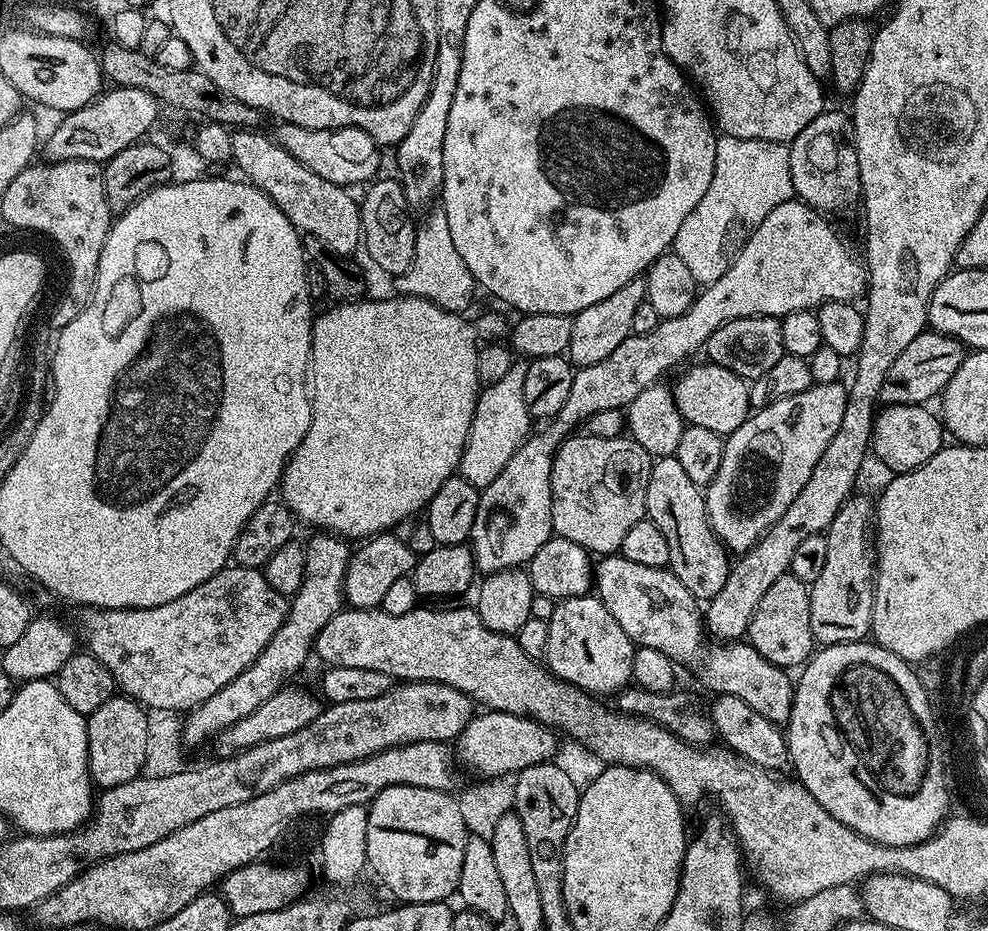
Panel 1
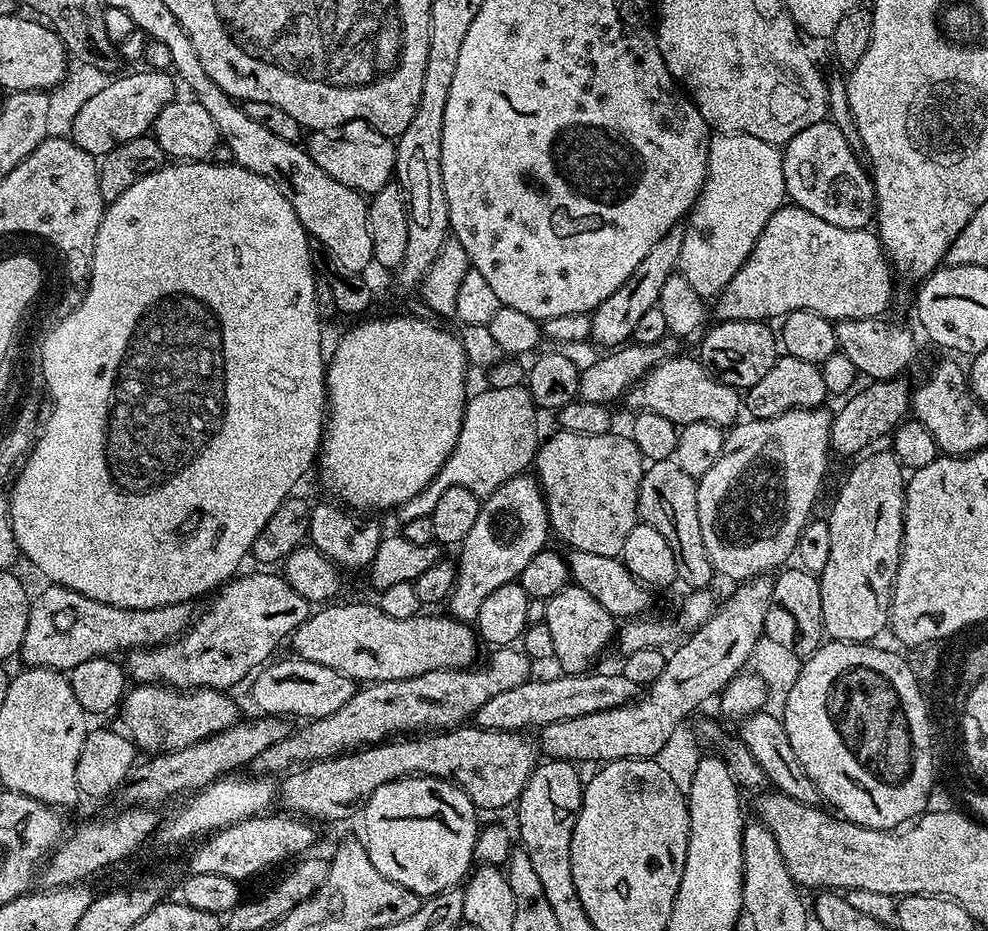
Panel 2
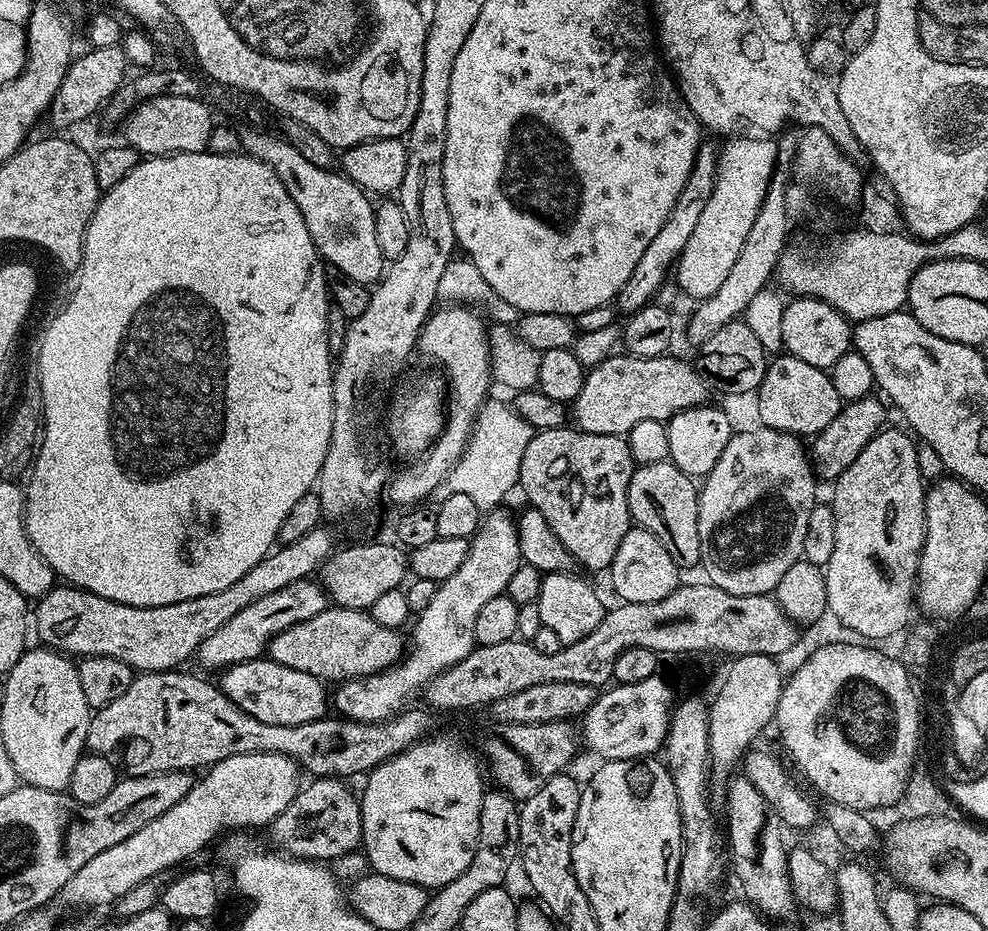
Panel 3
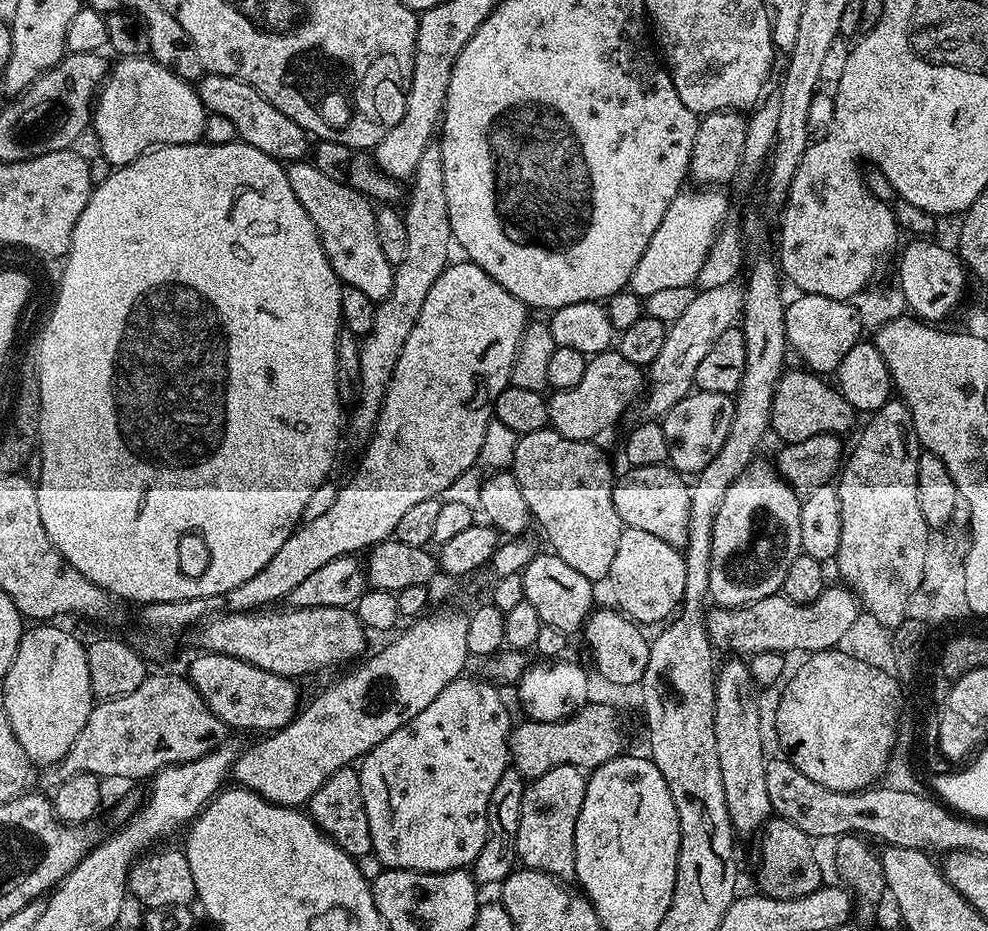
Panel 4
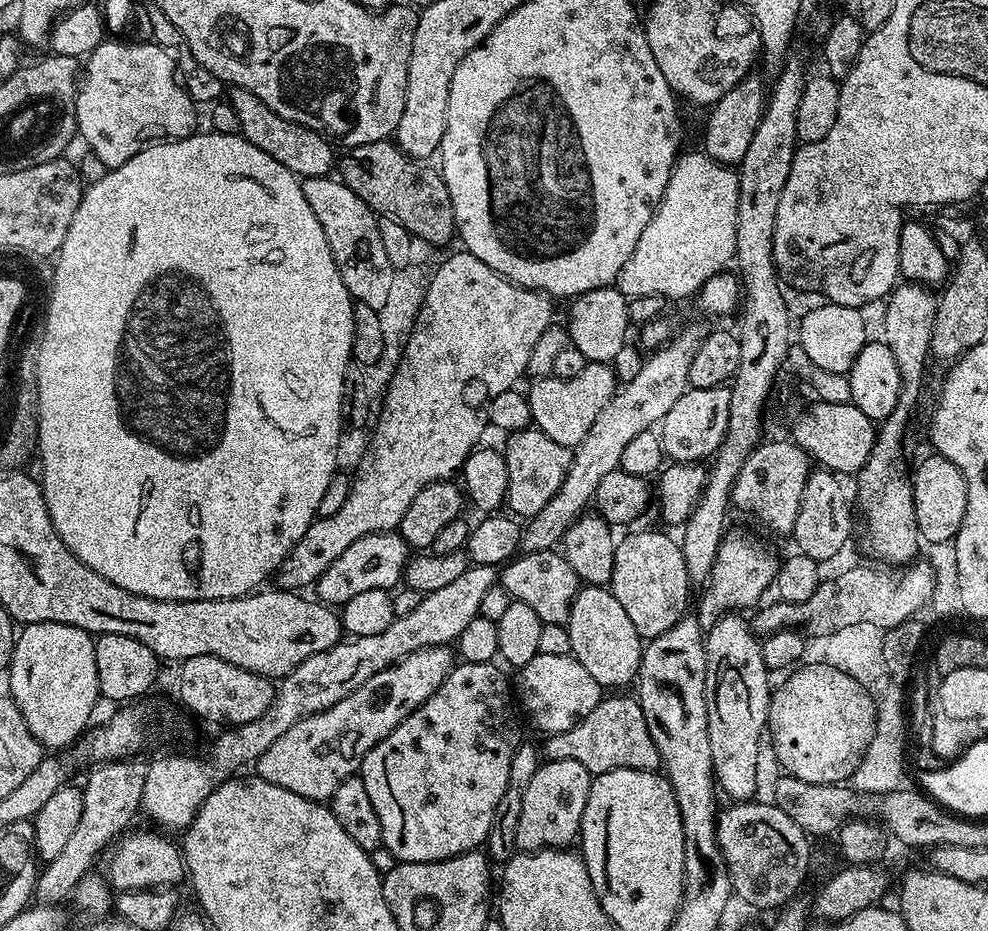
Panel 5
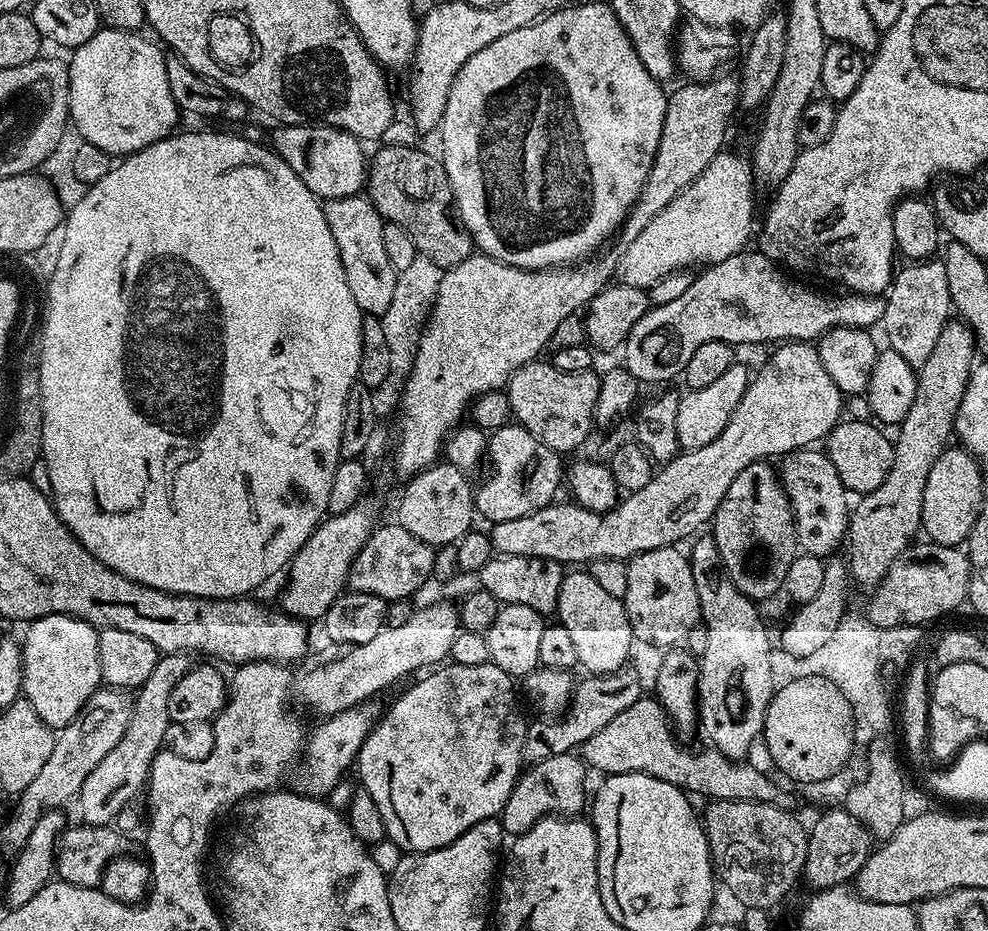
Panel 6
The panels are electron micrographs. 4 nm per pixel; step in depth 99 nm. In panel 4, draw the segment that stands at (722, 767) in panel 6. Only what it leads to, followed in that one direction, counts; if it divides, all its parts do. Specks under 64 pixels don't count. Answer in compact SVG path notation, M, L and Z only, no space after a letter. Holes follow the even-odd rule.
M589 702L578 709L571 716L560 721L536 721L525 719L525 724L517 723L508 737L508 750L510 753L511 767L520 771L525 781L531 782L538 779L546 770L554 770L554 766L573 764L581 770L591 770L610 762L615 756L621 755L624 748L624 724L620 716L608 704L595 704Z

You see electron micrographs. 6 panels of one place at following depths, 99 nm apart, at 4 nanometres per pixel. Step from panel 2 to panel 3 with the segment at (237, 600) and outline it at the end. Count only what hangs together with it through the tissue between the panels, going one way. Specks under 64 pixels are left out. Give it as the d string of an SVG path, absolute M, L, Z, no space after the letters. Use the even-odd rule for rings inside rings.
M312 578L290 582L290 586L265 594L258 598L258 602L250 602L250 606L234 614L226 626L218 626L218 630L202 642L198 661L204 668L223 670L247 660L259 660L265 655L268 644L282 634L282 630L290 630L290 626L298 626L298 622L306 622L306 618L314 618L314 614L322 614L322 610L329 607L330 601L323 584Z

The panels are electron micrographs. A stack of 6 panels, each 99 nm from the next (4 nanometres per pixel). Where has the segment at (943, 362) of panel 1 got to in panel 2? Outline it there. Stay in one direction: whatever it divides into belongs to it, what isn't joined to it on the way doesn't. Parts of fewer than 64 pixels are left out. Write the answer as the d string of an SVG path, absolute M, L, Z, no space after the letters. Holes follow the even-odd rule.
M897 378L894 380L877 380L869 383L869 388L861 387L853 391L851 395L843 401L844 404L832 418L832 438L830 448L833 453L840 456L852 456L863 453L871 449L875 440L887 437L900 427L902 421L910 412L910 387L907 379ZM861 391L861 392L860 392ZM905 415L905 416L904 416ZM904 416L904 417L903 417ZM869 447L869 448L868 448ZM863 448L868 448L864 449ZM861 451L861 452L860 452ZM855 452L860 452L856 453Z

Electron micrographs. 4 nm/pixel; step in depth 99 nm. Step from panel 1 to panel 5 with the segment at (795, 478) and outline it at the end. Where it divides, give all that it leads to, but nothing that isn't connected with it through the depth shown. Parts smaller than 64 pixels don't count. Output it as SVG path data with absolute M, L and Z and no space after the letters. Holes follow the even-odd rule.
M729 531L718 546L714 566L711 568L705 594L696 610L696 623L711 626L729 612L742 612L752 607L776 581L780 558L768 544L763 544L748 532Z

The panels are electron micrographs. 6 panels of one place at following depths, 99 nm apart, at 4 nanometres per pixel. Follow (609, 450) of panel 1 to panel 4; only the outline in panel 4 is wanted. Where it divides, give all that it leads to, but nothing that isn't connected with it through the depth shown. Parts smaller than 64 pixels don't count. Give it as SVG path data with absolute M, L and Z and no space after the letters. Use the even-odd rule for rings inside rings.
M547 426L517 439L510 465L533 521L541 524L548 535L549 549L566 566L593 582L607 577L618 550L618 538L626 527L618 518L618 510L614 510L612 464L598 445L591 440L562 438Z

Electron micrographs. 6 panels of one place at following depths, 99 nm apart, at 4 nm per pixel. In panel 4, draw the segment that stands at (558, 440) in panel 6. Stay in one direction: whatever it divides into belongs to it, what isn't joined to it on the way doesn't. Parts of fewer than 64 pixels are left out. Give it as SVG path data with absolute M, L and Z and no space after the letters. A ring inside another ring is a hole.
M607 350L605 352L600 352L593 355L591 359L588 360L588 365L586 366L586 374L582 374L582 379L578 382L578 386L570 386L570 390L556 390L547 397L547 408L548 408L548 424L554 429L558 434L562 434L562 438L570 438L571 440L591 440L595 441L597 439L596 435L599 432L604 432L607 430L611 424L616 424L624 416L624 411L631 406L632 403L637 403L638 397L641 395L642 389L646 384L646 376L642 373L641 365L635 364L634 362L626 362L626 358L622 358L622 354L619 350Z

